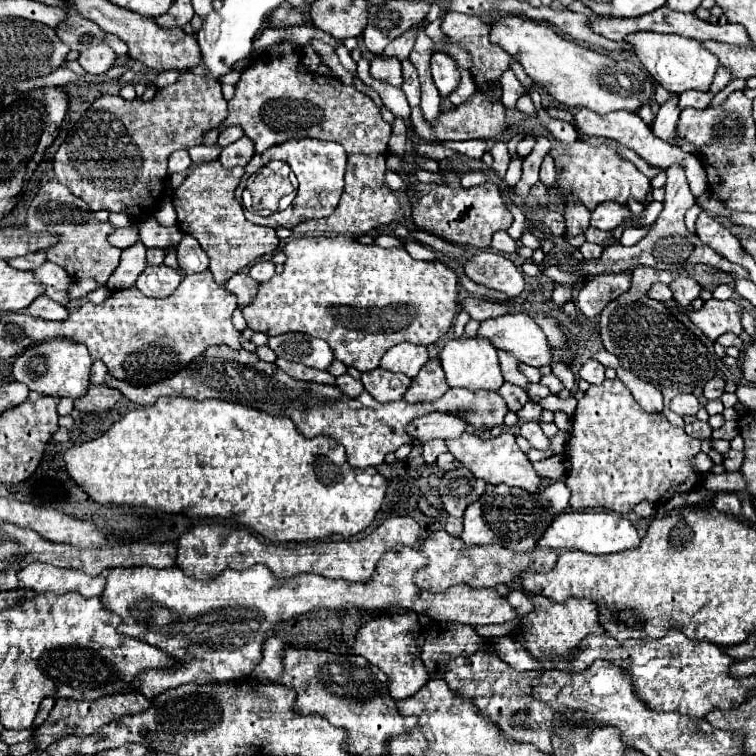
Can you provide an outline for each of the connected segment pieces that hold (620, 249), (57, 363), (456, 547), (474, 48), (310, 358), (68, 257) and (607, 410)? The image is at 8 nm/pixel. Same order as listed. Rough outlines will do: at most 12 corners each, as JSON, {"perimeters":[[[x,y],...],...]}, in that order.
{"perimeters":[[[685,167],[667,169],[663,211],[633,247],[609,245],[579,275],[623,273],[635,265],[713,265],[683,217],[695,205]],[[85,345],[29,347],[13,377],[29,391],[79,399],[89,387]],[[445,529],[421,551],[415,583],[431,593],[457,583],[495,587],[523,571],[551,571],[553,549],[465,545]],[[445,13],[443,33],[473,57],[477,85],[497,81],[509,55],[491,45],[491,23]],[[305,333],[269,337],[277,357],[315,369],[335,359],[327,341]],[[59,181],[31,201],[25,227],[51,233],[47,259],[105,287],[121,249]],[[621,379],[571,419],[573,511],[693,491],[701,441]]]}

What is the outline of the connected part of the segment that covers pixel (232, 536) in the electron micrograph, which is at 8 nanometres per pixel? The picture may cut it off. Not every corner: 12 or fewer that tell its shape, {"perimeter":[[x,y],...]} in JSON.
{"perimeter":[[391,515],[363,541],[263,543],[247,529],[199,525],[179,539],[179,567],[207,579],[263,563],[275,577],[373,577],[421,527]]}

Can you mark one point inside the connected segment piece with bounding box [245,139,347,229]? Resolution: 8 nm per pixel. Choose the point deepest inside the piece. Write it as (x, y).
(319, 165)

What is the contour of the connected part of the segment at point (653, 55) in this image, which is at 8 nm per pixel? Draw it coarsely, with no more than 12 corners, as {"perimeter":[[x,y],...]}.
{"perimeter":[[641,31],[625,41],[669,93],[709,91],[719,59],[699,41]]}

